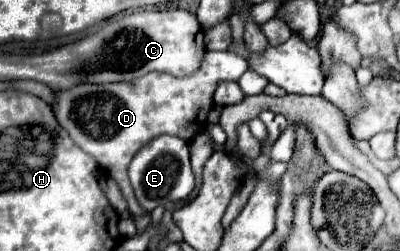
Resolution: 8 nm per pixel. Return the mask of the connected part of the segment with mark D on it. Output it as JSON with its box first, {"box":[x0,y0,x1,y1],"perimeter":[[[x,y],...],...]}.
{"box":[52,51,248,215],"perimeter":[[[206,51],[200,67],[186,77],[172,75],[144,75],[132,83],[108,83],[90,85],[80,83],[66,91],[54,91],[56,105],[52,105],[54,117],[60,127],[70,135],[70,139],[88,155],[104,167],[106,175],[112,177],[132,215],[144,215],[146,211],[138,207],[134,199],[132,185],[128,181],[128,165],[132,157],[152,139],[160,135],[176,135],[180,139],[194,139],[200,133],[198,111],[204,111],[204,127],[208,111],[214,105],[214,91],[220,81],[238,81],[248,69],[248,63],[236,51]]]}

